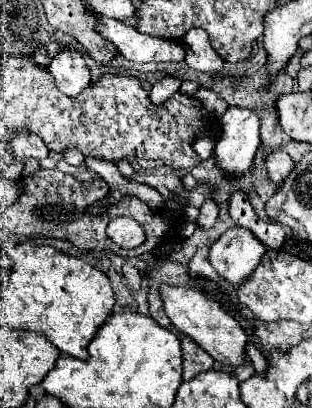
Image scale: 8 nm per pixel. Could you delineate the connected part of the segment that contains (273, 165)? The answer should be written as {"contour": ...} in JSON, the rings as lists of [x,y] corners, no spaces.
{"contour":[[[273,150],[265,160],[266,170],[268,170],[268,176],[272,182],[280,184],[294,168],[294,162],[292,158],[288,156],[288,153],[284,150]]]}

